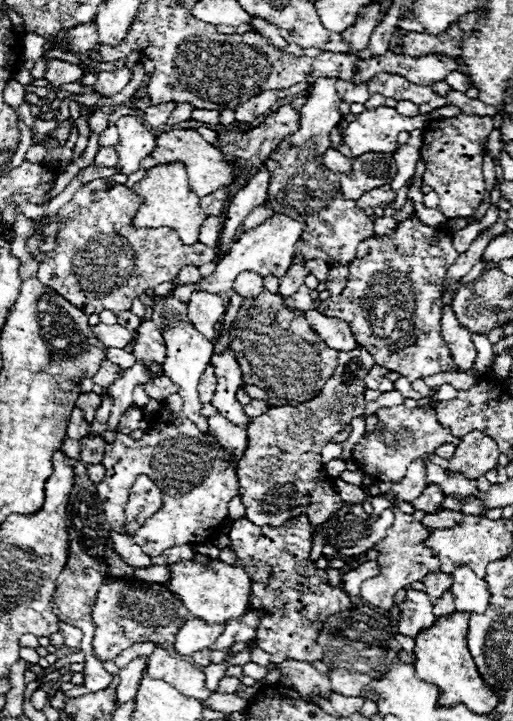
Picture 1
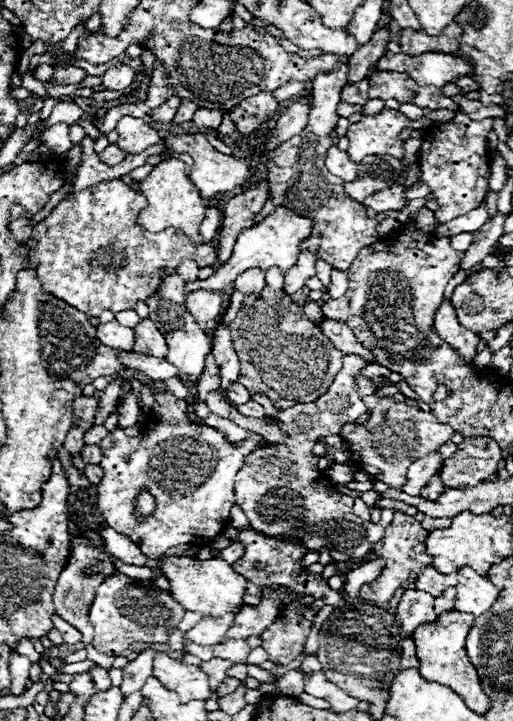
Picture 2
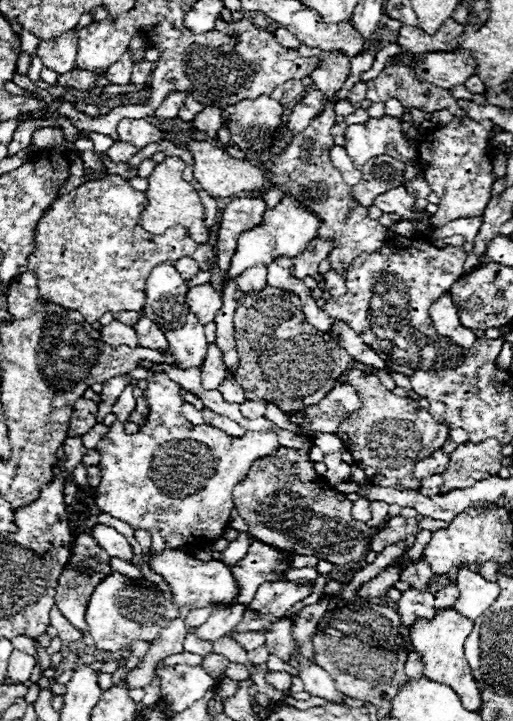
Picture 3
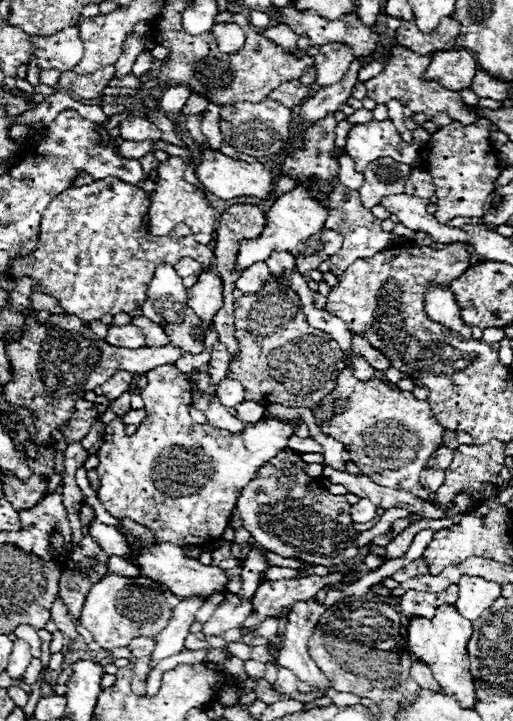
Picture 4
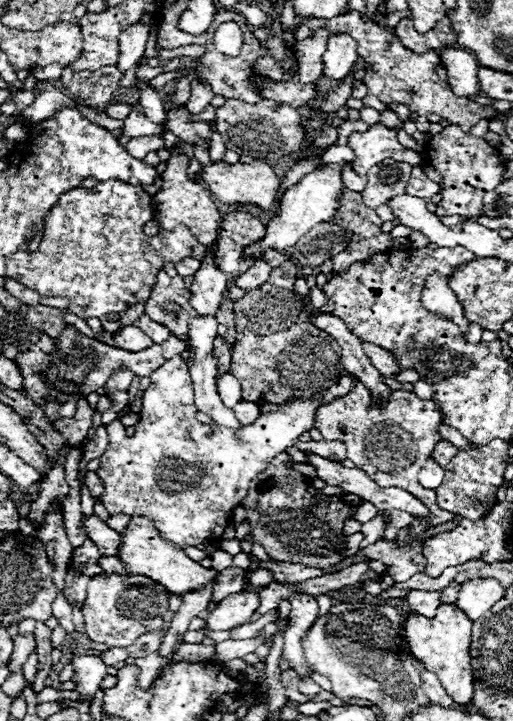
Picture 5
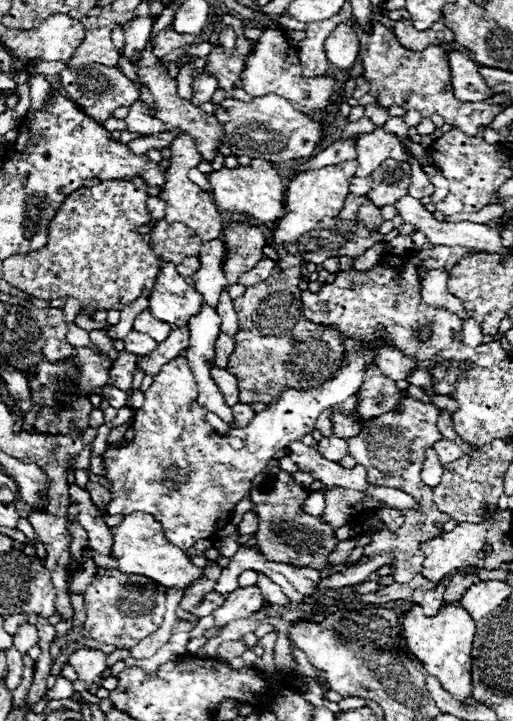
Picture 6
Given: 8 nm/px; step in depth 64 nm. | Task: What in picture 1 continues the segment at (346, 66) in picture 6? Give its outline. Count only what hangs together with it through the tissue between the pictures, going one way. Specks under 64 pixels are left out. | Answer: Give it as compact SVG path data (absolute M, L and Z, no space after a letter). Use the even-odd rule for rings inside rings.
M318 78L306 104L300 108L300 130L284 138L266 160L270 170L266 204L274 214L288 214L304 222L304 234L300 234L296 242L296 256L304 260L318 258L328 264L350 264L352 258L356 258L356 246L374 234L374 218L356 208L354 200L342 196L338 176L328 172L322 164L324 150L330 148L330 128L342 120L338 104L336 78Z

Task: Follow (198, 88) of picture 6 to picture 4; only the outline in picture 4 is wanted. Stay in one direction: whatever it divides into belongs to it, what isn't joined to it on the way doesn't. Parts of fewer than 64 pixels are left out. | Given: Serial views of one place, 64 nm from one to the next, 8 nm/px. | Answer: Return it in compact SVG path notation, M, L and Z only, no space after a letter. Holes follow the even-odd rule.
M192 92L192 94L190 94L190 98L188 98L188 102L184 104L184 110L182 110L182 114L184 114L184 116L200 114L200 112L204 112L204 110L206 110L206 106L208 106L208 100Z

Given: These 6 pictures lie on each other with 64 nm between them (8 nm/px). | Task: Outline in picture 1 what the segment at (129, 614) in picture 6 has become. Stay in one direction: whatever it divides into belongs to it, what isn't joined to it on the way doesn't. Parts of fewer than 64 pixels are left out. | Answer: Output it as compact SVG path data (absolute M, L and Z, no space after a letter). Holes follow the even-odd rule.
M116 580L100 586L92 618L96 624L94 652L100 662L106 662L114 660L122 650L138 642L154 642L162 648L170 648L176 632L184 626L190 614L176 594L162 584L150 584L144 580Z

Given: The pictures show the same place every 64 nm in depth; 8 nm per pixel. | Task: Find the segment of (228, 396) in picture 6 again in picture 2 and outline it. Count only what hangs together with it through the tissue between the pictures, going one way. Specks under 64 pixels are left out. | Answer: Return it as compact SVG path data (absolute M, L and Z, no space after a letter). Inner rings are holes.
M232 384L232 388L230 388L230 392L228 392L228 396L230 396L230 400L232 402L236 402L236 404L244 404L244 402L248 402L250 400L250 394L248 394L248 390L242 386L242 384Z

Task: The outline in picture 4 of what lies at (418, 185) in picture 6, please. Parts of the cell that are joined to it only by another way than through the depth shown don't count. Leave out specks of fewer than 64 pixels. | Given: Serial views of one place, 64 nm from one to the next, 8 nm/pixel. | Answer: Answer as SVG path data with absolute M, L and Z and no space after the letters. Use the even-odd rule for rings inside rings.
M412 170L410 178L406 180L404 192L412 194L412 196L420 196L420 198L434 196L434 184L432 184L430 174L424 170Z

